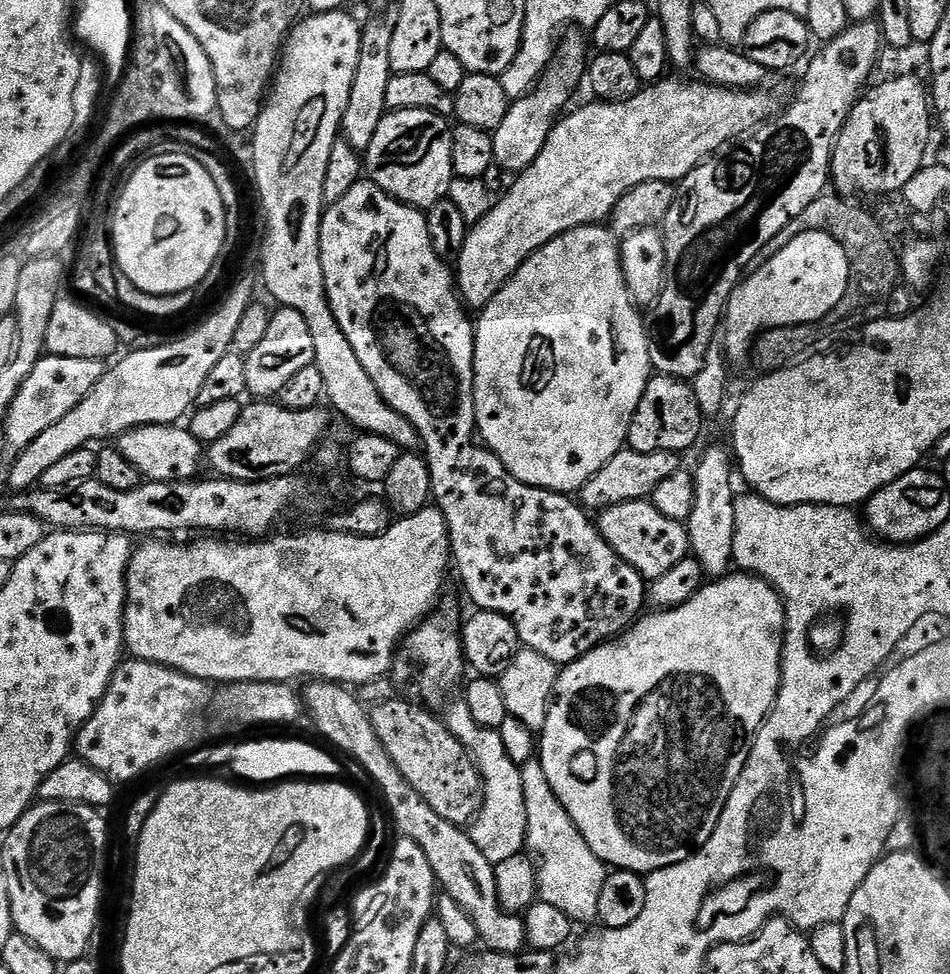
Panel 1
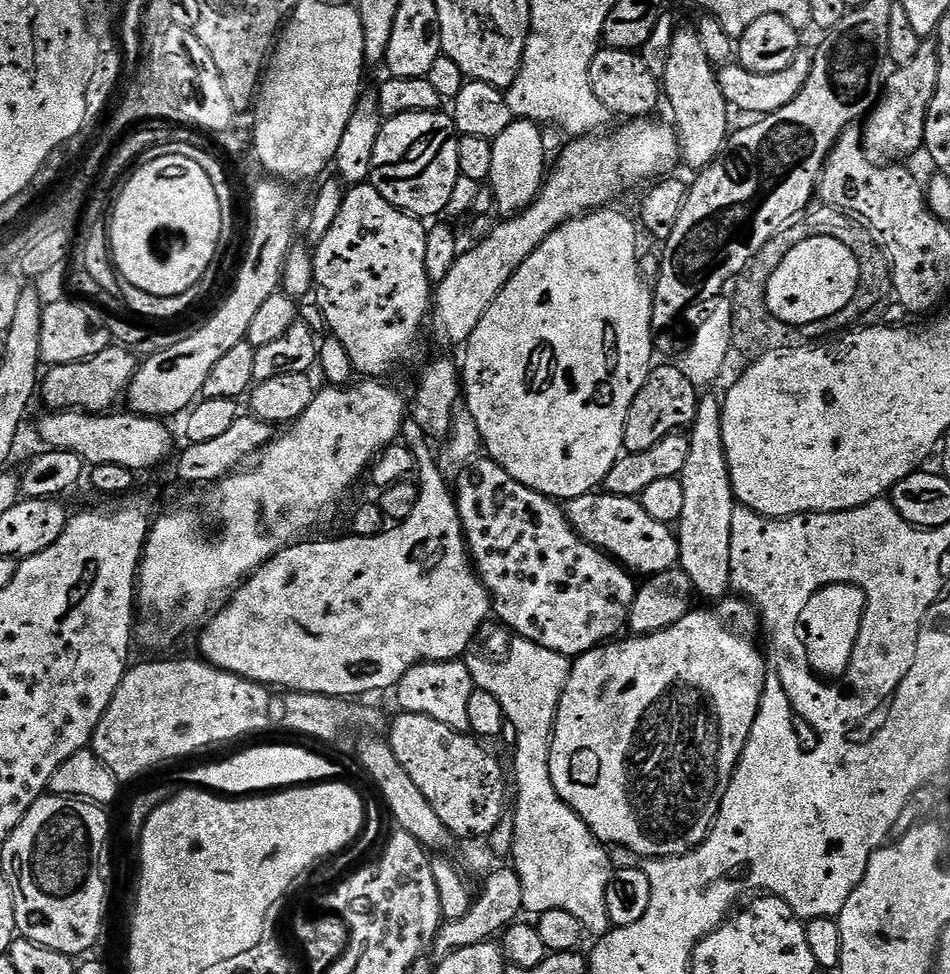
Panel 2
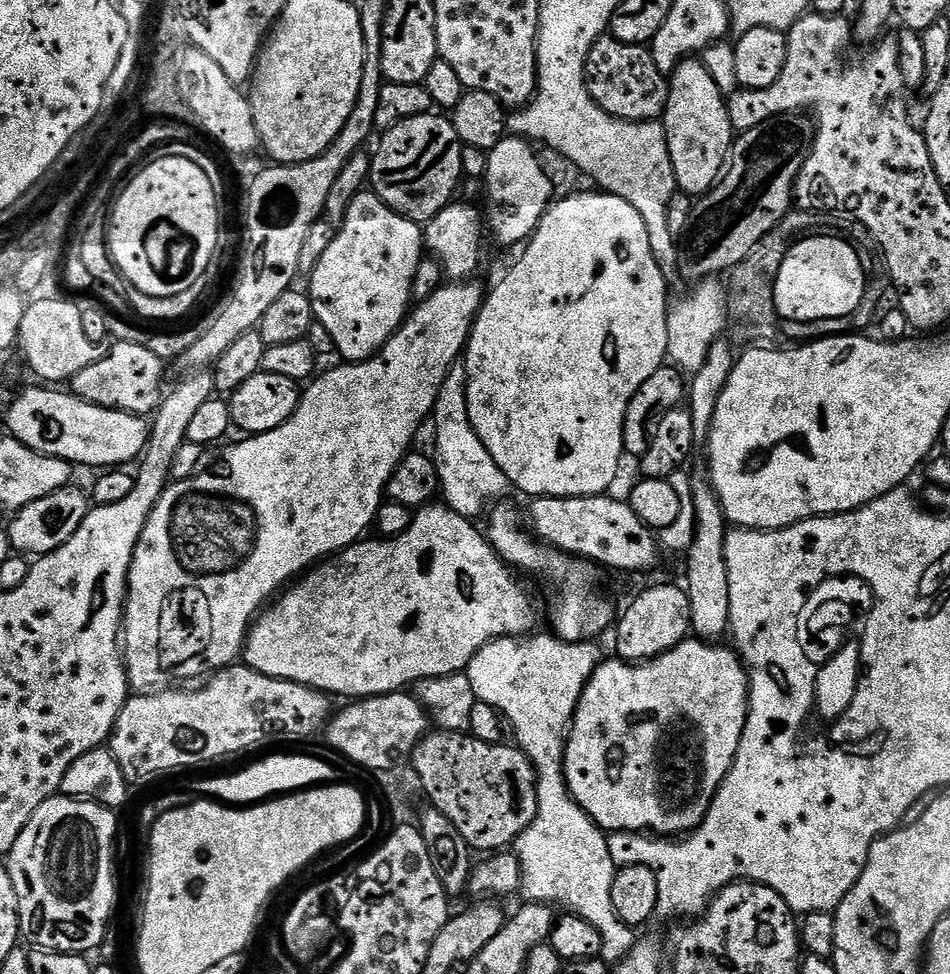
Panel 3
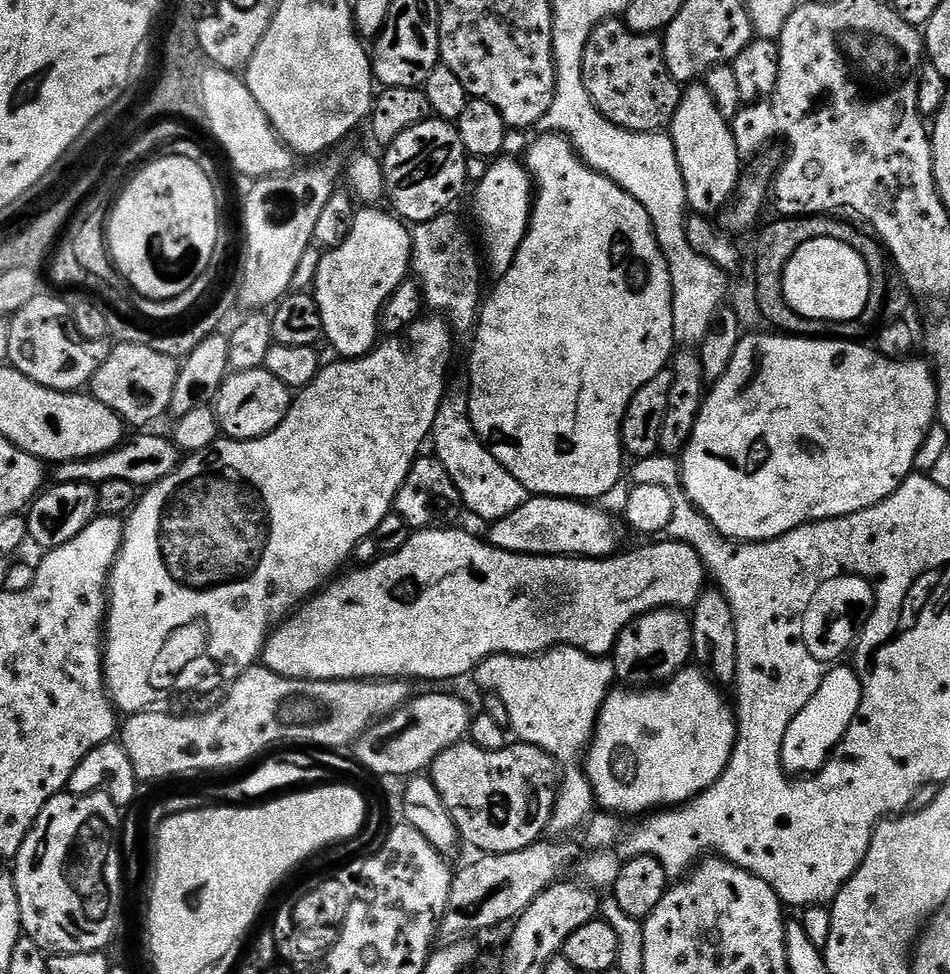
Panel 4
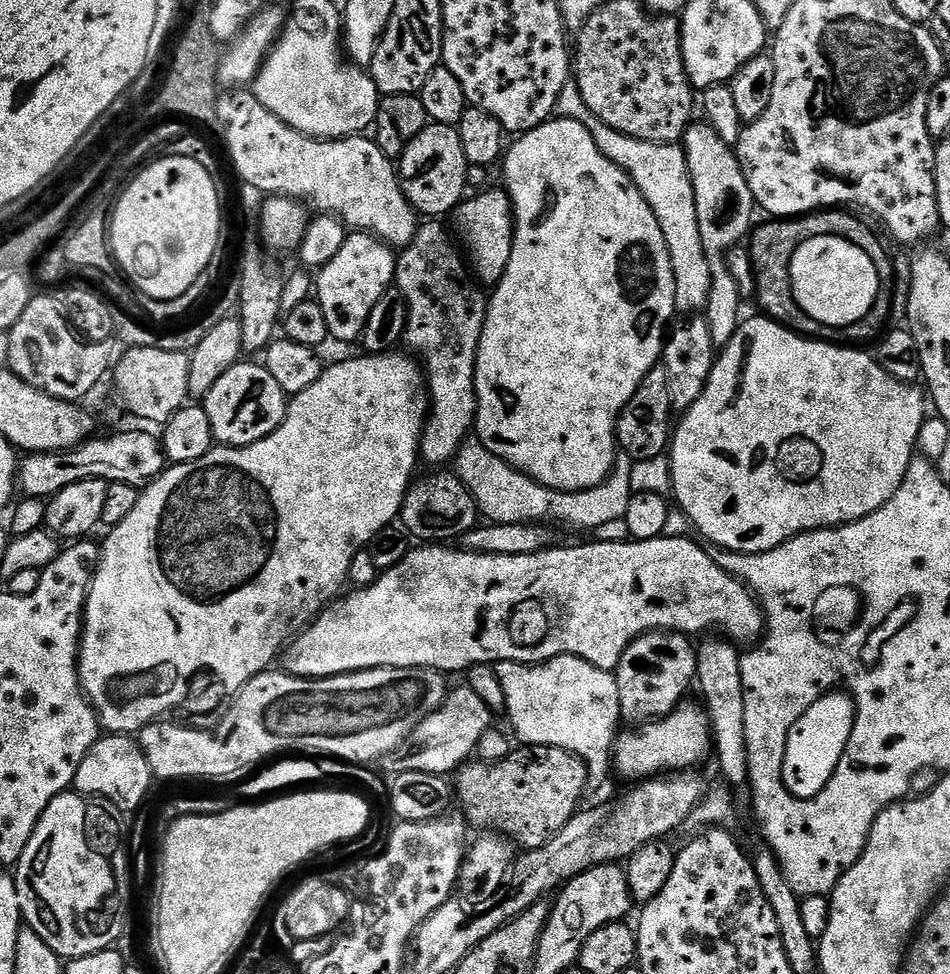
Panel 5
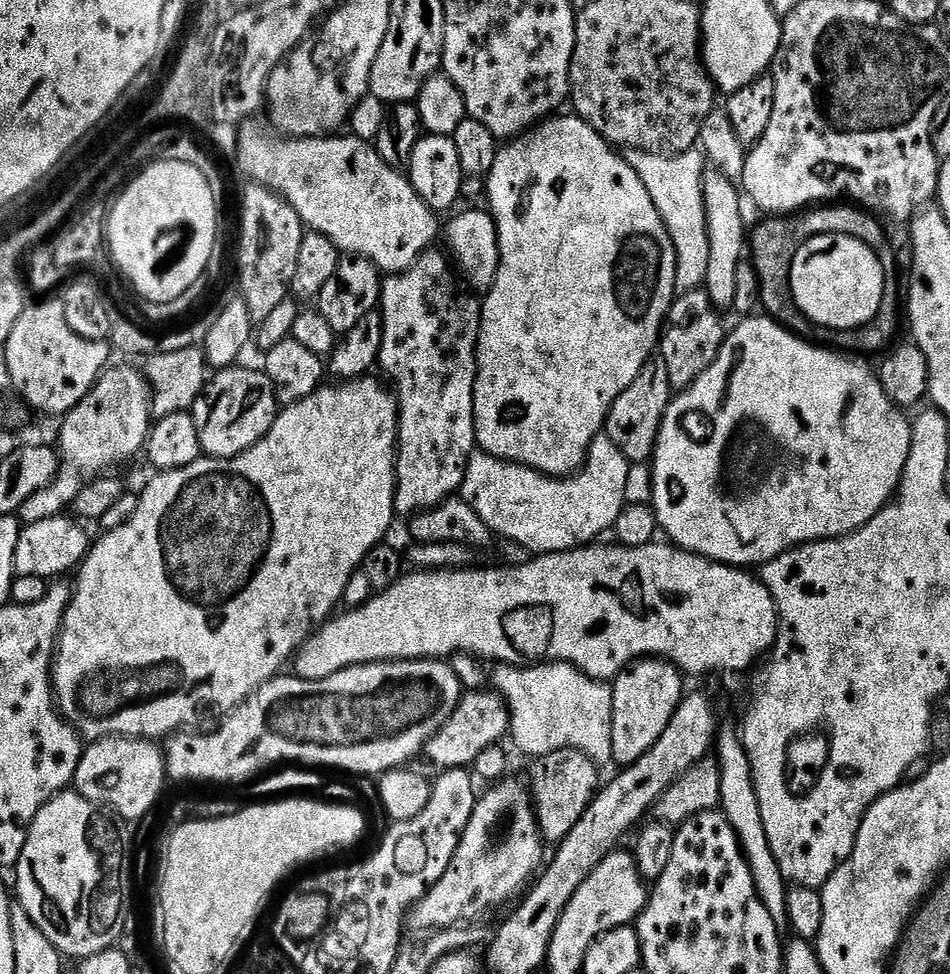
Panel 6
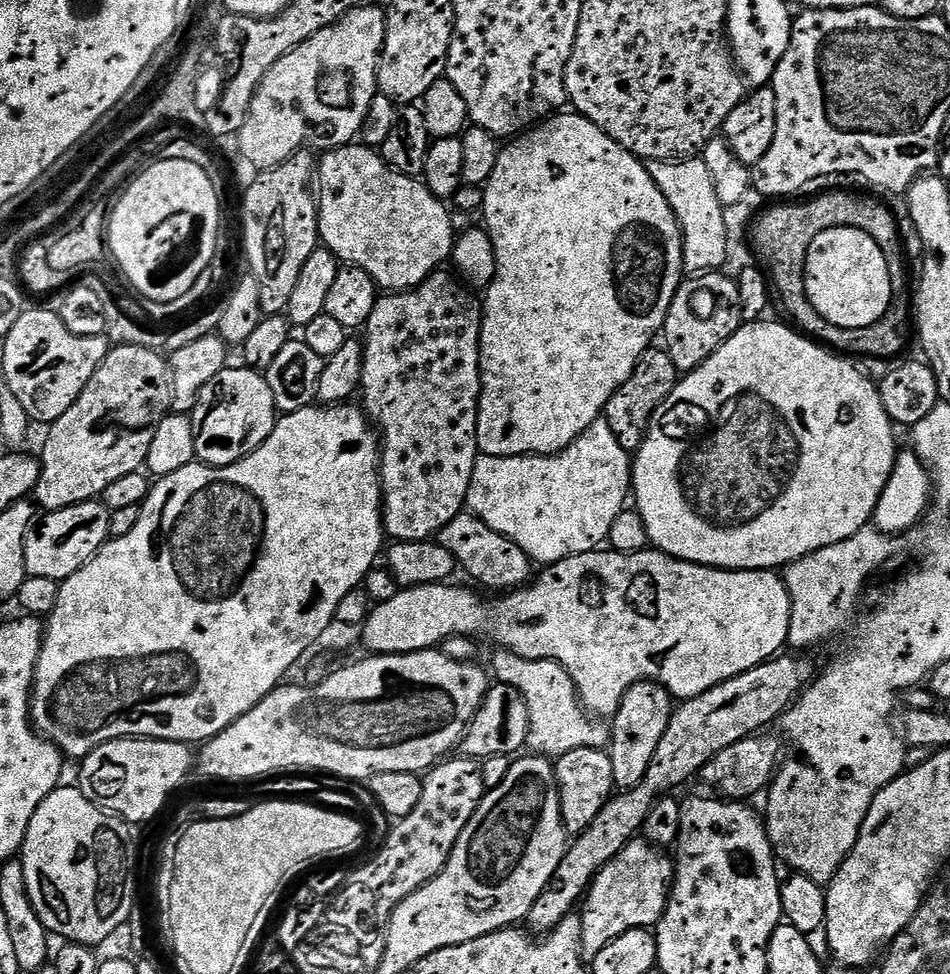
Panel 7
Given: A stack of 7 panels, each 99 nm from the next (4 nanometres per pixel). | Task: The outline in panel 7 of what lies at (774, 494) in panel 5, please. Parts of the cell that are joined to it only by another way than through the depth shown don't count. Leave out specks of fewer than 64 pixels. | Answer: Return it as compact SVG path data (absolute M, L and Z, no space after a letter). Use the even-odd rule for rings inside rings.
M767 319L741 324L740 329L715 354L702 362L702 366L687 373L677 383L662 406L658 406L644 445L634 454L630 492L634 497L635 511L640 513L642 522L646 522L649 545L655 551L707 568L726 568L733 572L783 570L806 554L814 554L850 538L875 517L878 498L894 470L898 455L897 429L886 414L886 406L882 406L877 381L860 373L851 359L821 346L795 327L784 322L771 324Z

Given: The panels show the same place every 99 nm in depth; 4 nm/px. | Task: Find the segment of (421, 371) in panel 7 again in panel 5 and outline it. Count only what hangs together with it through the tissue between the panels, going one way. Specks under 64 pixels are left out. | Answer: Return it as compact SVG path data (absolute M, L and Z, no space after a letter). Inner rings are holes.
M432 218L417 227L412 241L397 255L394 281L408 311L403 343L418 358L426 377L430 407L420 433L419 459L436 464L432 466L451 465L473 431L478 342L488 313L485 293L480 293L481 285L470 275L453 233L440 224Z

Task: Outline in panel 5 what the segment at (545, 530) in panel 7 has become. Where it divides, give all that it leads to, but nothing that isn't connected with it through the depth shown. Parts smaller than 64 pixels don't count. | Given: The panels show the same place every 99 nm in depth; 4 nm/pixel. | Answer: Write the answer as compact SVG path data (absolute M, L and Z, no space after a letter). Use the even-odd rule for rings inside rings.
M479 439L465 440L454 461L455 475L466 486L466 490L474 498L479 515L485 521L494 524L565 524L568 528L577 528L580 532L588 532L591 528L604 528L607 524L623 521L626 506L630 506L630 498L634 490L630 486L630 470L634 461L629 456L617 455L616 465L607 480L585 492L555 492L537 480L510 467L502 458L498 458Z

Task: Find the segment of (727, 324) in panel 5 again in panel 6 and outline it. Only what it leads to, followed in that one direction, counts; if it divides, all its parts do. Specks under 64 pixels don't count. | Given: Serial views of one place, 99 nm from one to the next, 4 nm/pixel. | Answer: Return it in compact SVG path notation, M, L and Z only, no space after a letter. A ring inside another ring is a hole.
M715 170L704 174L704 205L706 224L710 234L710 266L706 270L703 291L715 302L717 309L731 309L738 294L738 266L745 259L746 245L750 239L749 225L744 225L744 204L737 181Z

